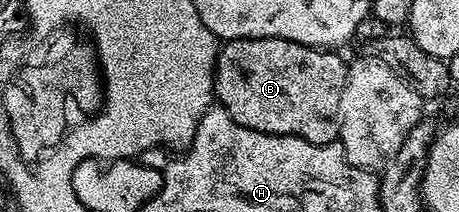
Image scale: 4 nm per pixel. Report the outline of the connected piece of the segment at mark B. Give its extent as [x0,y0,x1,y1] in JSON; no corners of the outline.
[214,39,348,143]

